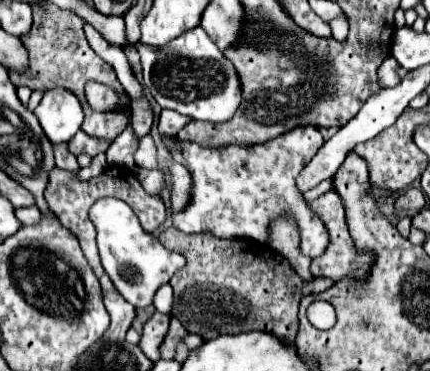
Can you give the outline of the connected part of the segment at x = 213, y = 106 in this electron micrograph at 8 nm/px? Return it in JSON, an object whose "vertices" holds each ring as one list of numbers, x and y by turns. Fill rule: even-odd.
{"vertices":[[194,27,182,33,162,49,154,49,142,41,138,41,134,47,140,53,144,85,150,89,160,107,174,109,182,115,190,115,208,123,224,123,234,117,238,105,242,103,238,71,202,27]]}

